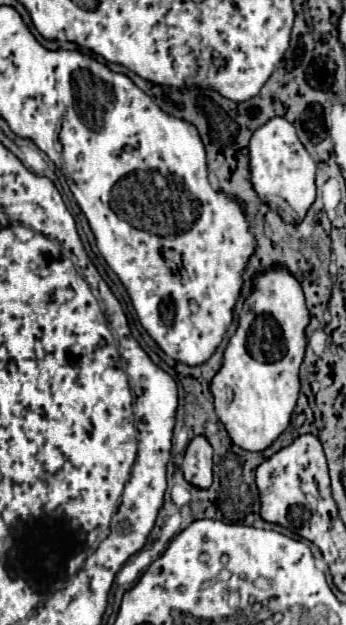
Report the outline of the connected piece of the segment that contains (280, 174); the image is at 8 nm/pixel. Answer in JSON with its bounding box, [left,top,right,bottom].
[250,118,316,224]

